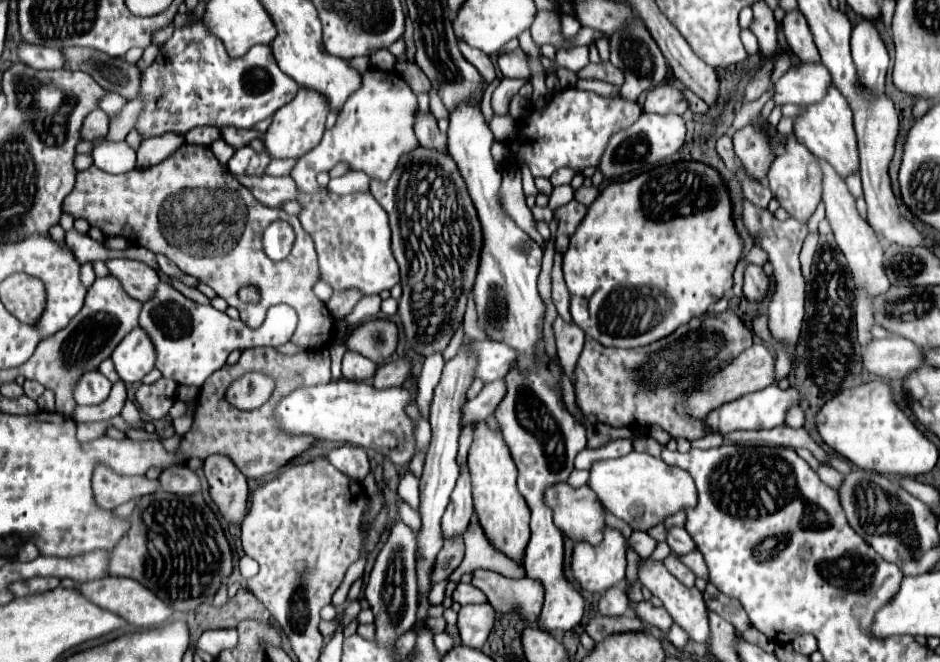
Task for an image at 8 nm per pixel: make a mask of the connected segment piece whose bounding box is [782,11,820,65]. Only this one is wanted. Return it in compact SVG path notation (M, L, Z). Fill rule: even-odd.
M800 11L786 13L786 17L782 19L782 27L784 27L786 39L792 47L792 51L800 57L800 61L806 65L818 65L820 55L818 55L814 37L810 33L810 27L808 27L808 21L804 19L804 15Z

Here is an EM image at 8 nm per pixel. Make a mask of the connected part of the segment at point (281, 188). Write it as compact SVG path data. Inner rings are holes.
M236 177L242 185L246 185L254 197L268 207L282 207L286 201L294 201L298 197L298 189L292 177Z

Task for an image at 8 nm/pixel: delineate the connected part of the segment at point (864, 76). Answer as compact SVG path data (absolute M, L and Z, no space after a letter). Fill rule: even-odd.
M858 21L852 29L852 59L858 67L858 75L860 75L860 83L874 95L880 95L884 93L884 77L886 77L886 71L888 71L888 51L886 51L886 45L876 29L876 25L872 21Z

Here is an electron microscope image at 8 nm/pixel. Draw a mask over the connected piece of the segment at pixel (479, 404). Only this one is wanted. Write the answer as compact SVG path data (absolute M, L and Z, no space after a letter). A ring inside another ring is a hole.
M502 379L494 381L494 383L486 383L484 389L478 393L478 397L470 399L466 405L464 405L464 419L462 419L462 425L464 423L470 423L474 419L480 419L484 421L490 413L494 413L494 409L498 407L498 403L502 401L502 397L506 395L506 383Z

